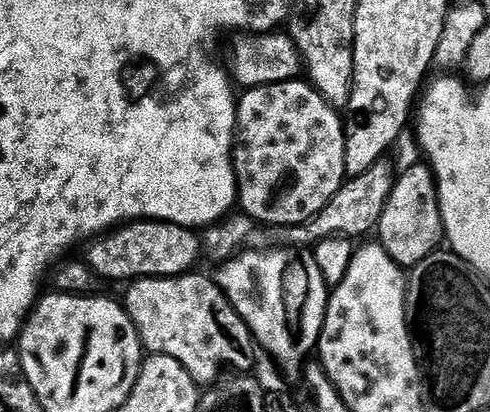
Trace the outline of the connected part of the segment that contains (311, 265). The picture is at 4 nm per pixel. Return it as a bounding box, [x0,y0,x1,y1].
[214,249,330,376]

